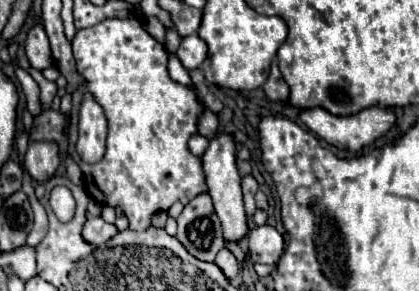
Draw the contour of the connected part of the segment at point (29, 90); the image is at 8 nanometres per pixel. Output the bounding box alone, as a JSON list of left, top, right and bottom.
[17,68,41,116]

